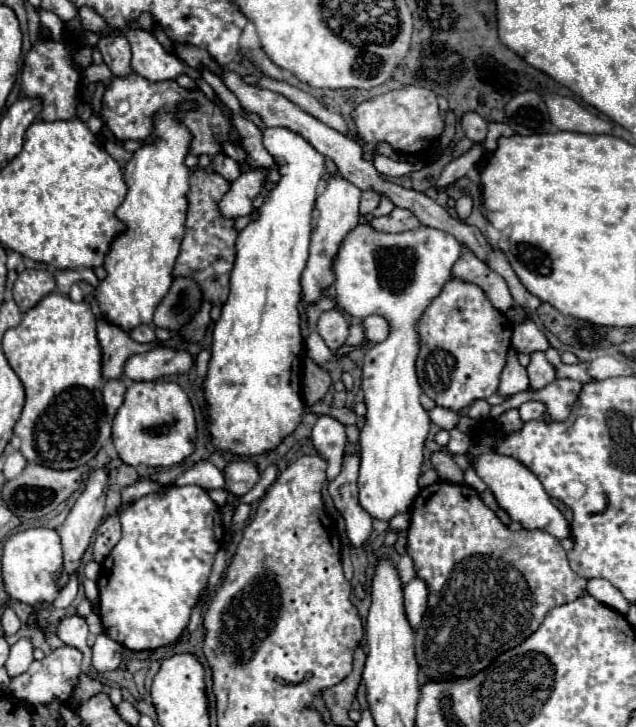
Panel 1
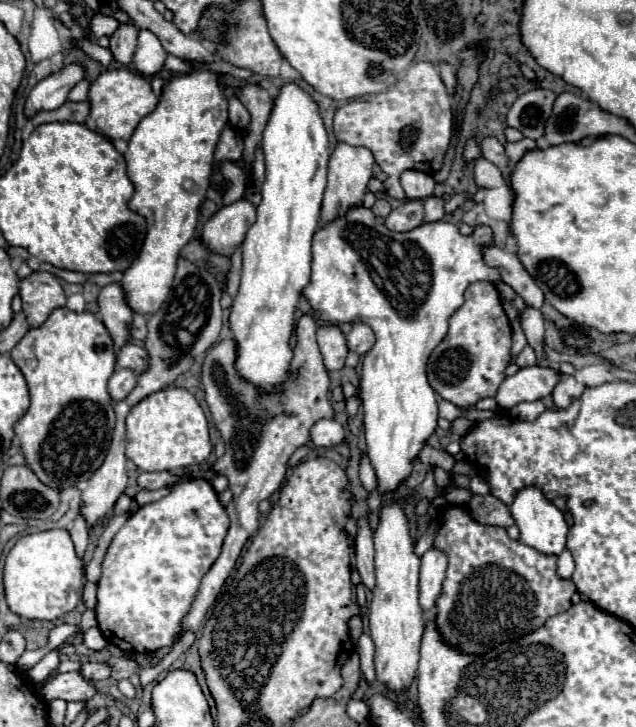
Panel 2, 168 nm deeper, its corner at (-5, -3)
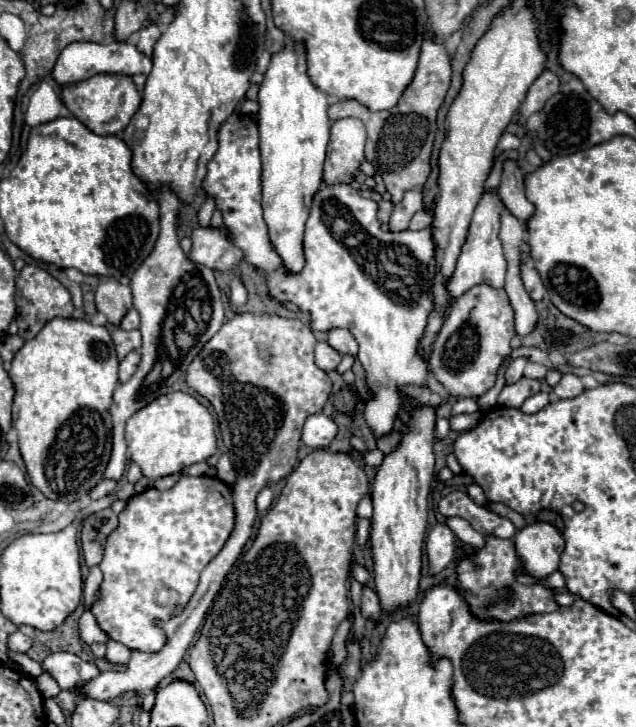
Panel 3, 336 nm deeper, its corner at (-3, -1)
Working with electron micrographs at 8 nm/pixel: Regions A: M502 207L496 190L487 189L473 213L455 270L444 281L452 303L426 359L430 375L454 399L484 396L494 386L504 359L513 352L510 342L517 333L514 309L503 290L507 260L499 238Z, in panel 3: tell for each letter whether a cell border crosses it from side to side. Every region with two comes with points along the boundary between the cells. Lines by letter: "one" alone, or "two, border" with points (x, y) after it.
A: two, border (502, 289), (480, 282), (464, 291), (452, 302)

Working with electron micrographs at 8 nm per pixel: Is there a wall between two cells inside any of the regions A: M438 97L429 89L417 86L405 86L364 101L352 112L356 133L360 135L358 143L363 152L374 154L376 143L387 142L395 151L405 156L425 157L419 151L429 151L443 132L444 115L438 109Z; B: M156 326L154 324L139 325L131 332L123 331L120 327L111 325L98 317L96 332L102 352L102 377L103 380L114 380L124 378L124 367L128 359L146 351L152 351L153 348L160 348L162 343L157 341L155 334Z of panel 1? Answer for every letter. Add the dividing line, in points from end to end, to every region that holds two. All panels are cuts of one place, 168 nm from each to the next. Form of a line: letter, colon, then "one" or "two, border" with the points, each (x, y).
A: one
B: two, border (129, 332), (138, 342), (143, 343), (146, 340), (155, 340)

